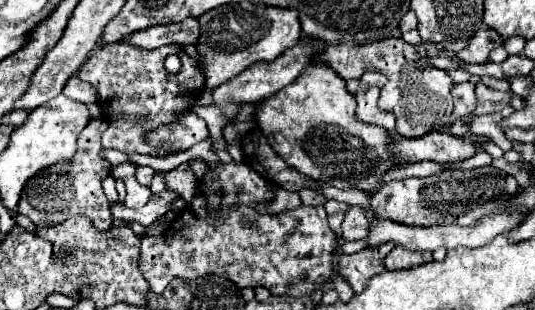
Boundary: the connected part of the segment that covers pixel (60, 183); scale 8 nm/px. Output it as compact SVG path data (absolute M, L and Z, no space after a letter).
M104 117L90 121L82 135L76 141L76 155L66 161L66 163L58 163L54 167L48 167L40 173L36 173L22 191L20 203L18 203L18 213L30 217L32 221L36 221L38 225L58 225L60 221L66 221L68 217L76 217L76 215L84 215L88 217L92 223L96 223L98 229L110 229L112 227L112 215L110 215L110 207L108 207L108 199L102 191L102 179L108 175L110 163L106 159L98 157L100 151L100 135L102 131L108 127L108 123L104 121Z

